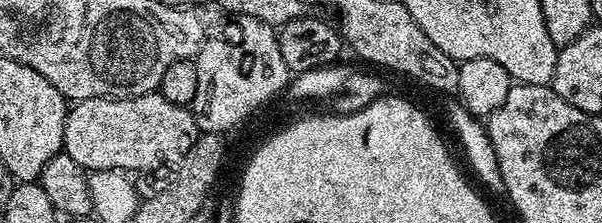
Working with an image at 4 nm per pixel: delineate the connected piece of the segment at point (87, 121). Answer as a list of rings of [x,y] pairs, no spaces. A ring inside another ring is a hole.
[[[158,93],[139,95],[129,99],[81,99],[73,102],[68,108],[66,129],[64,130],[63,154],[74,157],[74,161],[78,161],[78,165],[89,173],[93,171],[122,171],[125,173],[133,173],[132,171],[164,171],[167,167],[172,169],[179,165],[183,158],[186,157],[186,153],[190,153],[190,149],[195,145],[201,134],[200,126],[196,124],[196,116],[188,107],[174,105],[174,101],[166,101],[166,97],[162,97]]]

